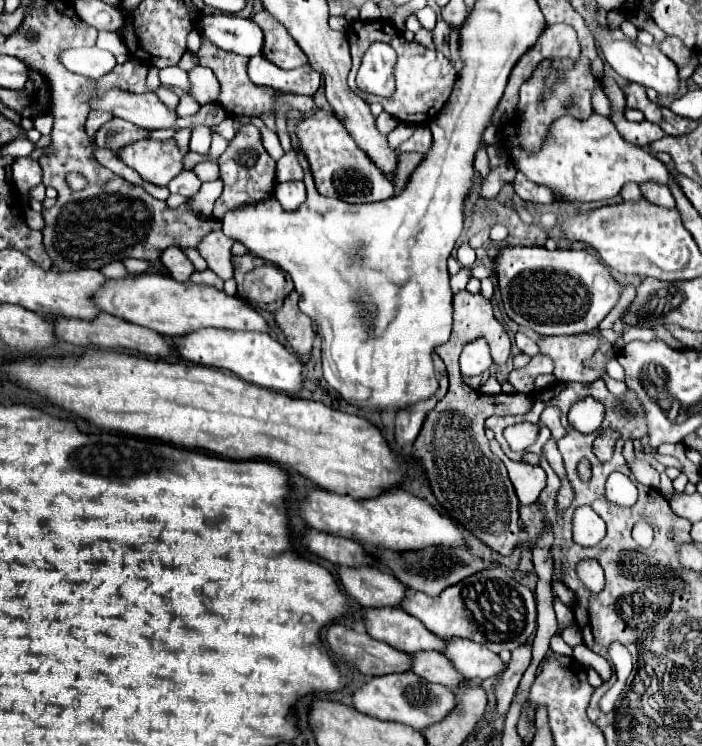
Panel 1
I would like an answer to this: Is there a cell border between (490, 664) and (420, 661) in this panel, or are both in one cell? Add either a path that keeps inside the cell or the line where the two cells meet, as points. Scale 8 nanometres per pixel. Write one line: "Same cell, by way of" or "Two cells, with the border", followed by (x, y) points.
Two cells, with the border (442, 652), (443, 656), (447, 658), (448, 663), (466, 679)

